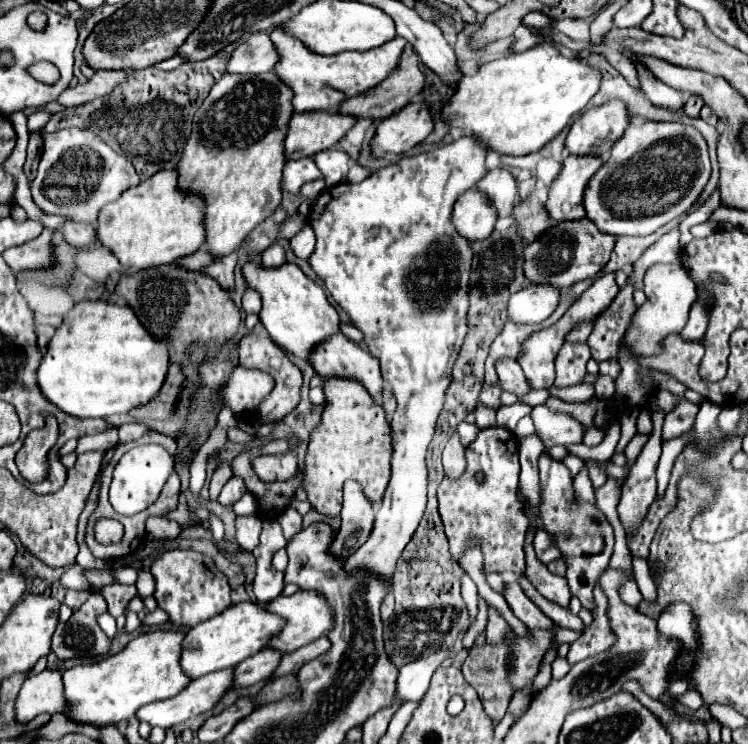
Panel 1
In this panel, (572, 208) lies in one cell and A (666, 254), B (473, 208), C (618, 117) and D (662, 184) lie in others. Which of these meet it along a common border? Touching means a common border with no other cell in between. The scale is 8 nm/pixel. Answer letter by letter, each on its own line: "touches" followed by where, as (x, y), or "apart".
A: apart
B: apart
C: touches (588, 154)
D: touches (586, 185)

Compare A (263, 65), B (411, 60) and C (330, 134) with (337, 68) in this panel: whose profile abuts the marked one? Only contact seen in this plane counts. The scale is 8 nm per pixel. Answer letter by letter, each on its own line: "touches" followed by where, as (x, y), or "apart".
A: touches (274, 49)
B: touches (378, 83)
C: touches (310, 110)

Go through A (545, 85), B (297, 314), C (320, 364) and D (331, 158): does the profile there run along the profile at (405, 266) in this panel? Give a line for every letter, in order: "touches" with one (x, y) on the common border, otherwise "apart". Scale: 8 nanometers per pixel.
A: touches (472, 135)
B: touches (327, 293)
C: touches (378, 362)
D: touches (336, 183)

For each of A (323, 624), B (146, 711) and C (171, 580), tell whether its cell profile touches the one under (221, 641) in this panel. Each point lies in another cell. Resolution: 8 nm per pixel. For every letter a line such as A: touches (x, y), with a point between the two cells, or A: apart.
A: touches (280, 616)
B: touches (213, 671)
C: touches (211, 617)

